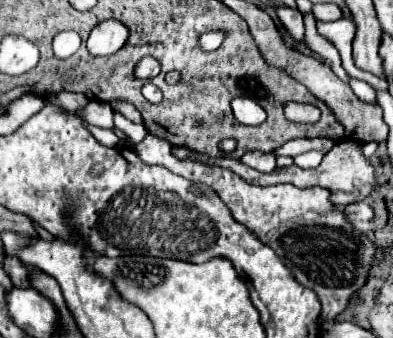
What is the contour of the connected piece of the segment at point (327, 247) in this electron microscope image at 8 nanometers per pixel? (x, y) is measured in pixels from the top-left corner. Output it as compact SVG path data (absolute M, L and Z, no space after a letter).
M146 135L134 149L144 163L164 165L186 179L210 185L228 205L232 217L272 247L298 283L316 291L322 303L322 317L326 321L336 319L336 315L348 307L352 295L366 285L376 243L368 235L358 233L346 219L344 211L338 211L334 203L330 203L328 189L298 189L294 185L258 187L226 167L206 165L191 159L179 160L172 155L170 143L154 135Z

